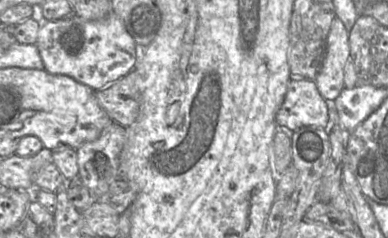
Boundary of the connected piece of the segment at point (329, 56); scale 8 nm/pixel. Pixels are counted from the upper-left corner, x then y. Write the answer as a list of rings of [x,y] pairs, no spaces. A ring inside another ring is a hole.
[[[336,16],[327,37],[326,53],[314,81],[325,100],[335,100],[345,88],[345,65],[350,59],[349,31]]]

